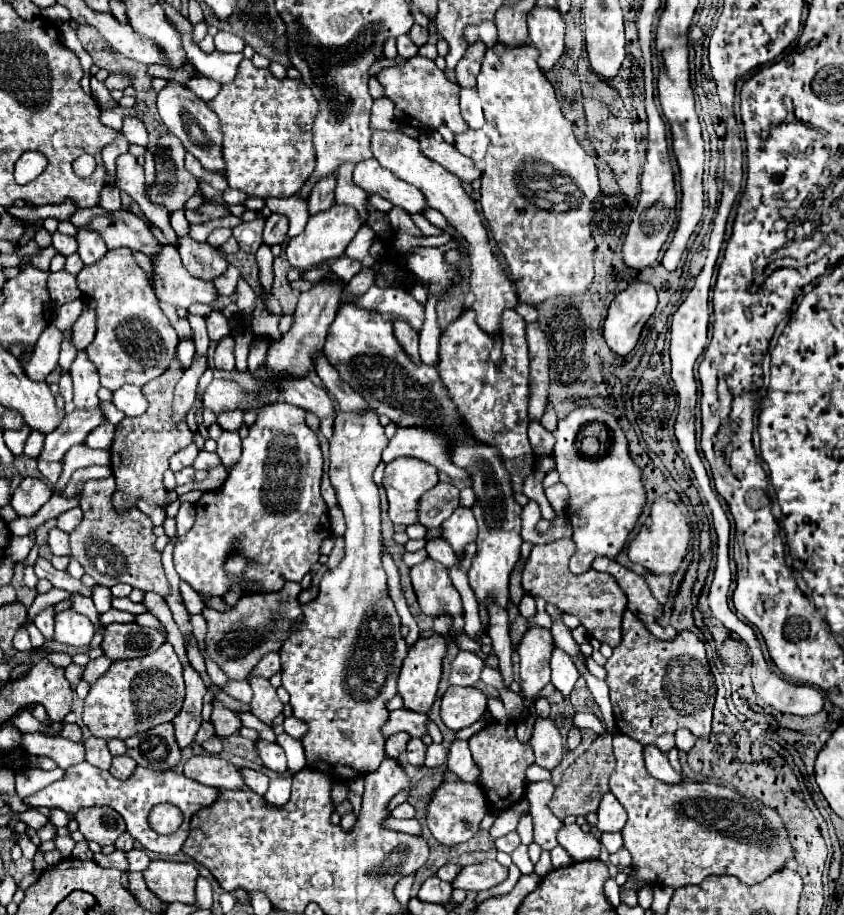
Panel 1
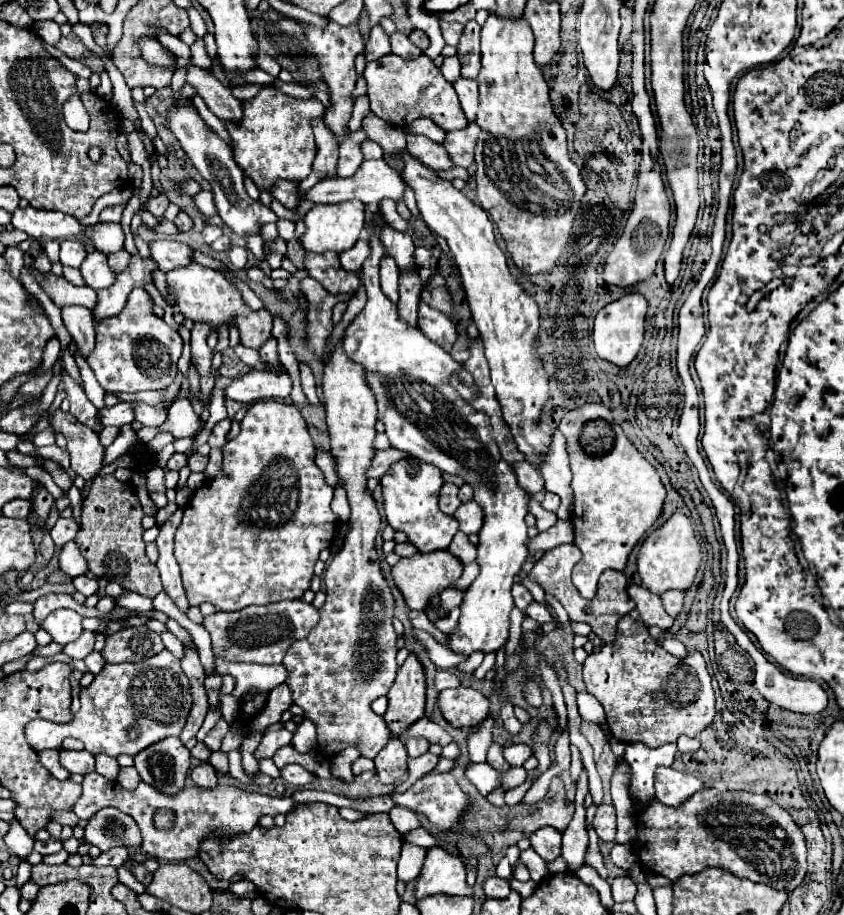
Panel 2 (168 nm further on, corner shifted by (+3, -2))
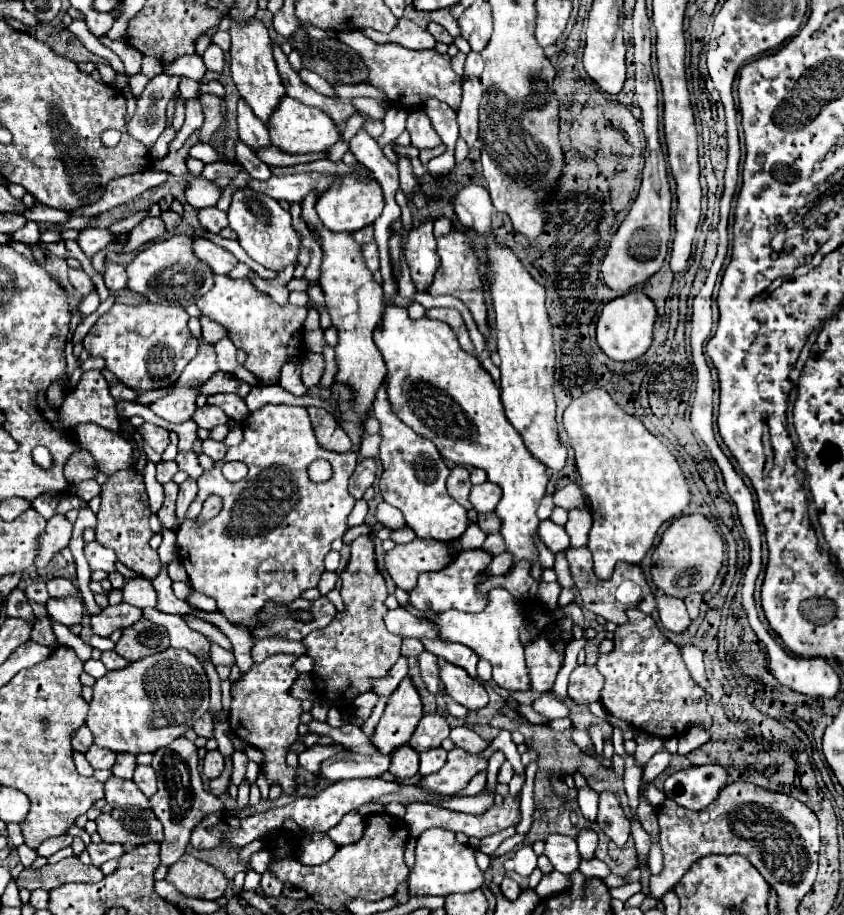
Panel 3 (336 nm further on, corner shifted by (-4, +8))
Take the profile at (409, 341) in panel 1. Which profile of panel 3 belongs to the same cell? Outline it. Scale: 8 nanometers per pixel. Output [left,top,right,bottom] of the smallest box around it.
[404,220,438,294]

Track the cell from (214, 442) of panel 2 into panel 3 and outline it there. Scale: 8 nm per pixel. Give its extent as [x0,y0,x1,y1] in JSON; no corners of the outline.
[194,406,230,430]

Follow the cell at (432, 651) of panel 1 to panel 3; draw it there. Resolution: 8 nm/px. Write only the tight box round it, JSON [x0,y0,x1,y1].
[372,676,422,754]

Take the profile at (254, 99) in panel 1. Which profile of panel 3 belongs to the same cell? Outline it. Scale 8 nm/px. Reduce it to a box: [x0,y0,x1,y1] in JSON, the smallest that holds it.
[268,96,340,154]

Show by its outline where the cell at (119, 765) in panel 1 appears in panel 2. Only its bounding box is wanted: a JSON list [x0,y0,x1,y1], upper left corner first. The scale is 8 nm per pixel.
[117,766,141,790]

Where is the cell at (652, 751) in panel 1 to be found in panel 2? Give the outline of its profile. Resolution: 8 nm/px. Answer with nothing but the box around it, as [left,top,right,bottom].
[655,768,703,808]

